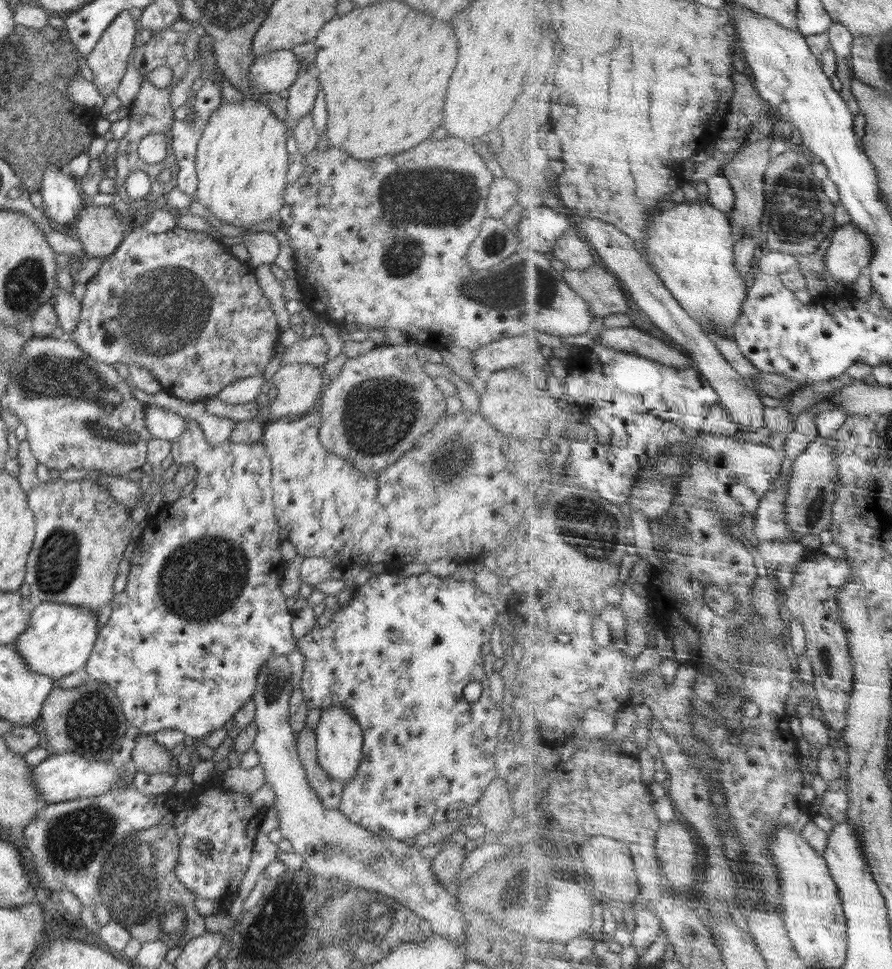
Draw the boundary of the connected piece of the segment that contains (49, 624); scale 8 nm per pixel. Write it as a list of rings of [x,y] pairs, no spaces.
[[[42,602],[33,608],[28,629],[8,646],[16,649],[33,671],[55,682],[62,676],[83,670],[97,640],[96,626],[97,616],[86,608]]]

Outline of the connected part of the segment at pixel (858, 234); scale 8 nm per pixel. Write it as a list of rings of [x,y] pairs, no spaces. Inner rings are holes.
[[[854,223],[838,228],[831,237],[833,243],[826,255],[827,268],[836,281],[847,284],[848,291],[849,286],[856,282],[856,278],[860,278],[860,273],[868,271],[875,258],[875,244],[871,237]]]

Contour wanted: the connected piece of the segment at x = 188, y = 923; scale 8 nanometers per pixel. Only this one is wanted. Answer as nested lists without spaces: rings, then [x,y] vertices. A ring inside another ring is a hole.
[[[152,825],[150,828],[130,834],[124,842],[108,848],[108,861],[100,869],[98,878],[99,901],[110,911],[112,920],[123,925],[141,943],[163,942],[167,948],[180,949],[194,937],[206,933],[204,917],[196,910],[195,896],[179,881],[175,864],[179,857],[179,838],[174,827]]]

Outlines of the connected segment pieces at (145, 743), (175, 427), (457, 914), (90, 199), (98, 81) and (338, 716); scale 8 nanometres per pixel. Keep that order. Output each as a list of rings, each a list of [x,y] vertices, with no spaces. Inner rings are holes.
[[[140,733],[136,737],[131,760],[136,763],[137,772],[162,774],[175,770],[171,751],[158,744],[153,735]]]
[[[145,405],[145,421],[152,437],[174,442],[187,427],[186,419],[171,410],[151,405]]]
[[[271,656],[258,669],[256,694],[252,698],[257,724],[253,749],[259,754],[265,782],[275,794],[274,806],[278,808],[282,838],[292,844],[293,852],[304,859],[304,866],[316,873],[320,881],[338,879],[345,887],[389,896],[430,922],[433,933],[446,937],[458,948],[464,946],[467,920],[457,908],[457,897],[435,880],[431,860],[422,857],[420,848],[409,841],[397,842],[362,828],[338,809],[324,806],[317,792],[312,790],[299,759],[296,734],[289,723],[292,673],[287,656]]]
[[[57,163],[48,164],[43,170],[39,193],[42,195],[43,204],[46,206],[44,211],[46,216],[53,225],[58,225],[64,230],[70,230],[73,224],[76,224],[80,212],[84,212],[86,207],[92,205],[99,207],[113,206],[113,194],[105,194],[99,191],[94,196],[85,196],[78,187],[78,181],[67,173],[63,173]]]
[[[122,11],[98,39],[93,52],[87,55],[86,66],[94,75],[94,84],[104,98],[116,94],[134,51],[136,24],[128,11]]]
[[[344,706],[325,709],[314,731],[318,764],[335,780],[346,784],[356,773],[363,747],[361,726],[348,714]]]

